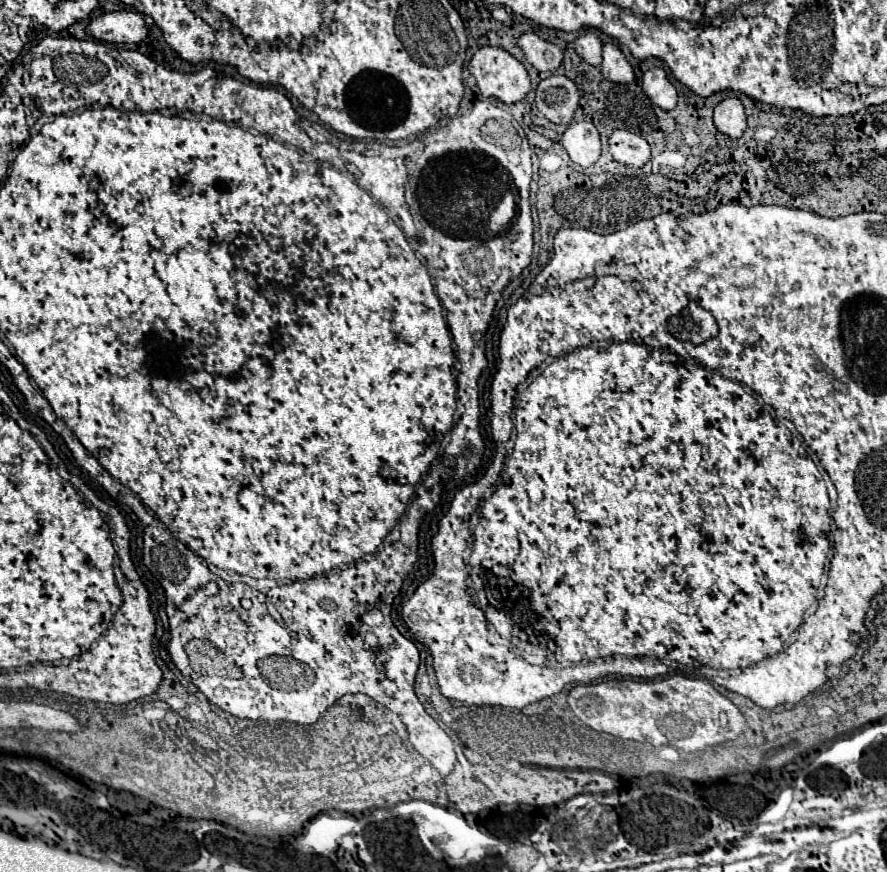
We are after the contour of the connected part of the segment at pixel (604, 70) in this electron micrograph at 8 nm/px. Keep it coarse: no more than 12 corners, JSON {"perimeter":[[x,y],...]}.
{"perimeter":[[615,44],[603,46],[601,74],[615,84],[635,78]]}

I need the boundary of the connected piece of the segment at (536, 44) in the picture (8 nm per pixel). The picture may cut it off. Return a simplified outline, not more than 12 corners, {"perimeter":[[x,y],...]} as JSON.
{"perimeter":[[523,34],[517,44],[539,72],[555,72],[563,52],[537,34]]}

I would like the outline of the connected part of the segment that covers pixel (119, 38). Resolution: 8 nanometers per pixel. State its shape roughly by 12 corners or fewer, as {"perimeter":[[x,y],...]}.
{"perimeter":[[105,12],[87,32],[109,44],[147,36],[139,12]]}

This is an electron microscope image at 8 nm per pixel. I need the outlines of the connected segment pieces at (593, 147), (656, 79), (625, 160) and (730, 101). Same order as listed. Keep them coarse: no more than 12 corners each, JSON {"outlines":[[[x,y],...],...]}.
{"outlines":[[[571,122],[561,142],[583,168],[601,156],[591,122]],[[663,68],[643,74],[643,90],[661,110],[677,106],[677,92]],[[629,130],[613,132],[609,152],[619,164],[643,168],[649,144]],[[739,98],[715,106],[713,122],[731,140],[741,138],[747,118]]]}

